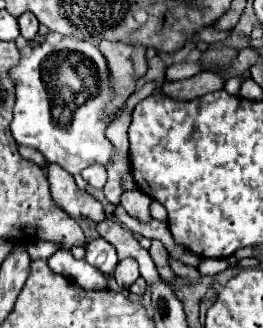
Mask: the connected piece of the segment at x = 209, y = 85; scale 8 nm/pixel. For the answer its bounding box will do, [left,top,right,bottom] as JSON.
[162,72,224,100]

